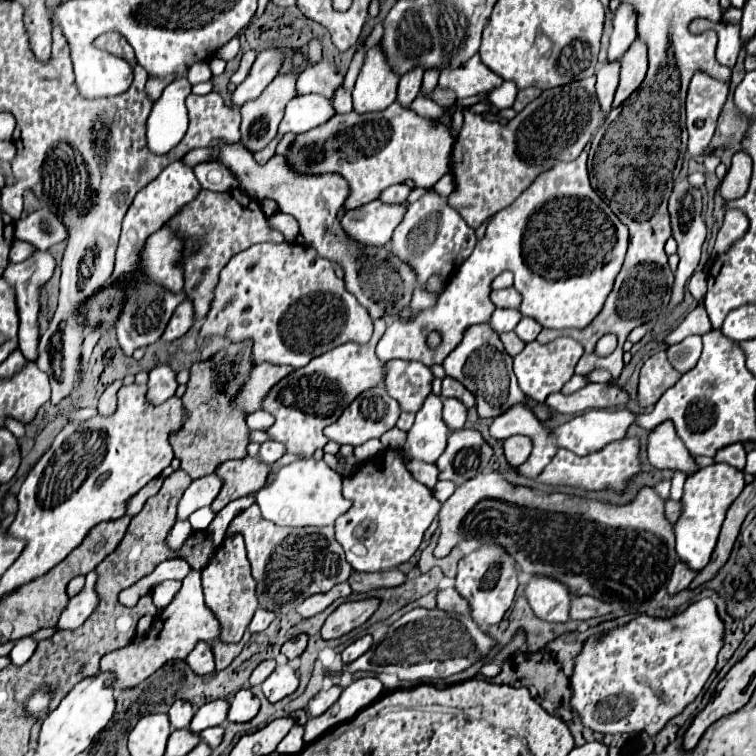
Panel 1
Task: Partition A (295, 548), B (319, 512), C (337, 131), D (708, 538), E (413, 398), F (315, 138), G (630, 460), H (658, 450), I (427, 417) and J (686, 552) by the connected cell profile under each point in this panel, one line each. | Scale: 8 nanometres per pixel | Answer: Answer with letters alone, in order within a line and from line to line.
A
B
C F
D J
E
G
H
I

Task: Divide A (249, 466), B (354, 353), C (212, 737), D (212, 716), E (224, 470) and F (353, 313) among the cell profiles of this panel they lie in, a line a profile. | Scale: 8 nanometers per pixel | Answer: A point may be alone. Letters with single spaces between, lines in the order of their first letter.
A E
B
C
D
F

